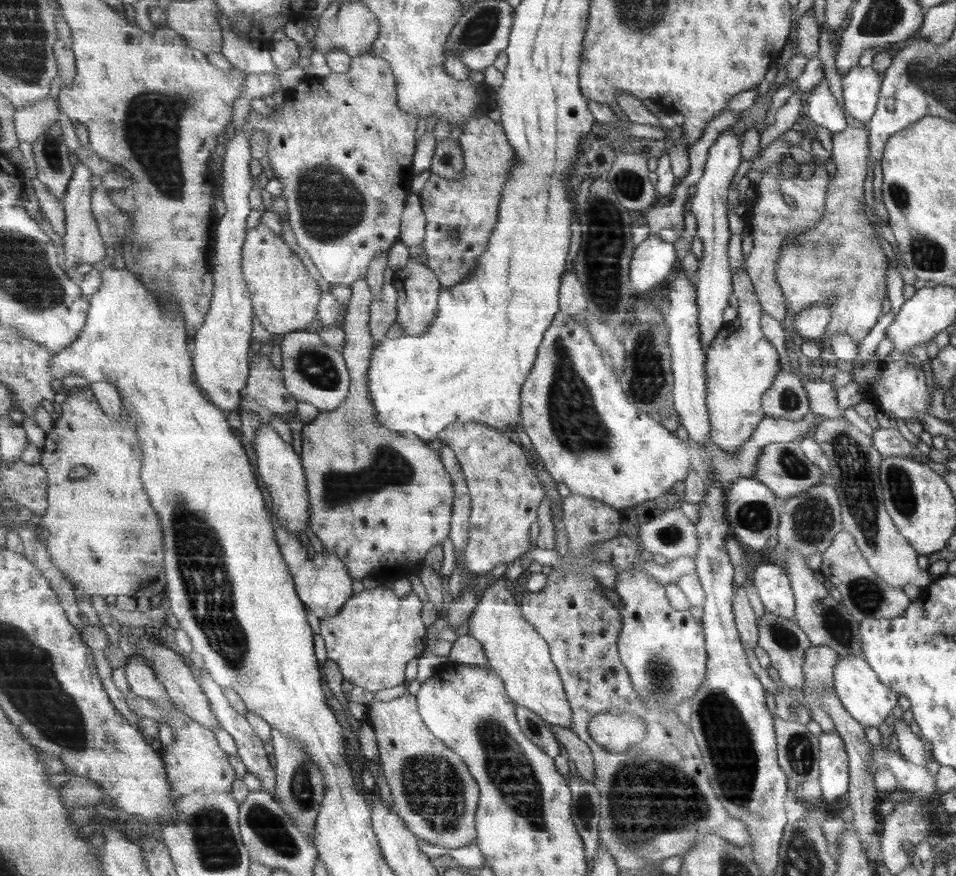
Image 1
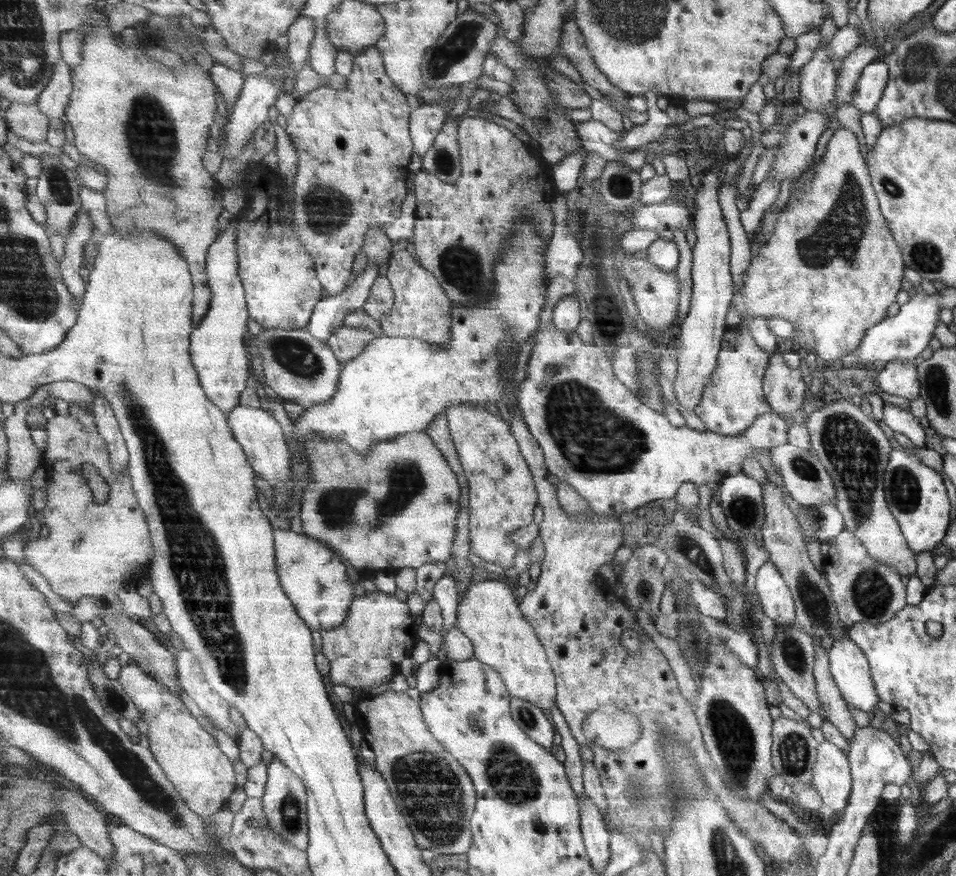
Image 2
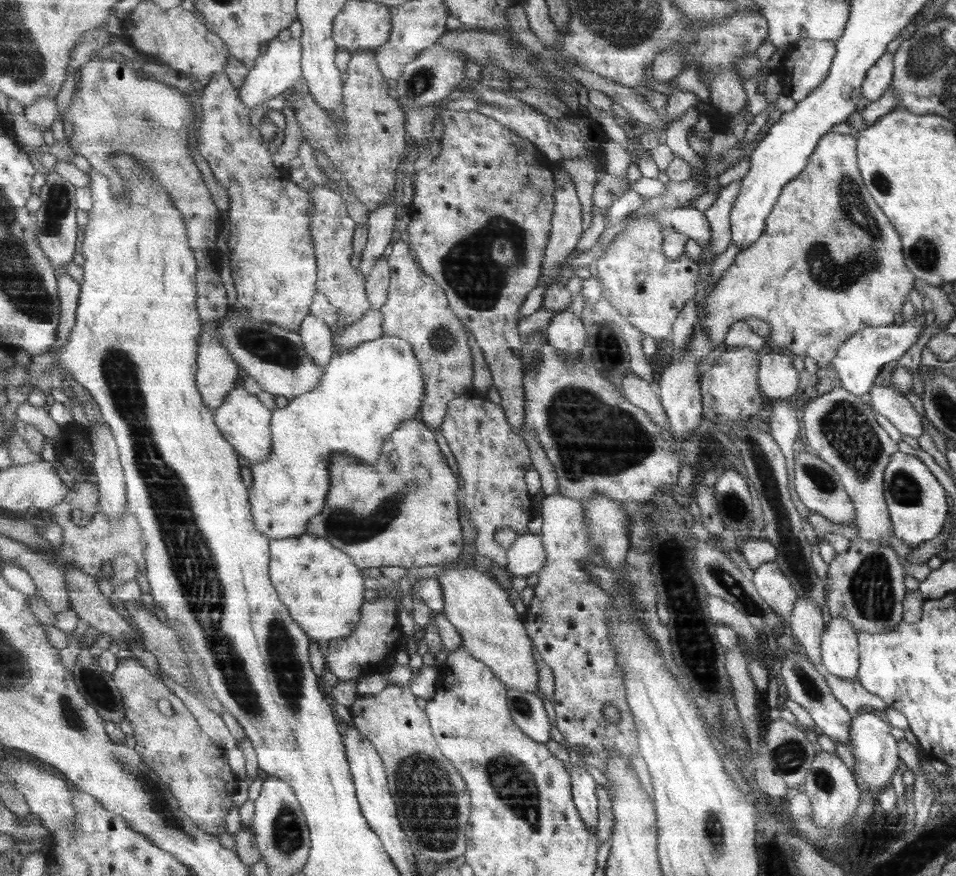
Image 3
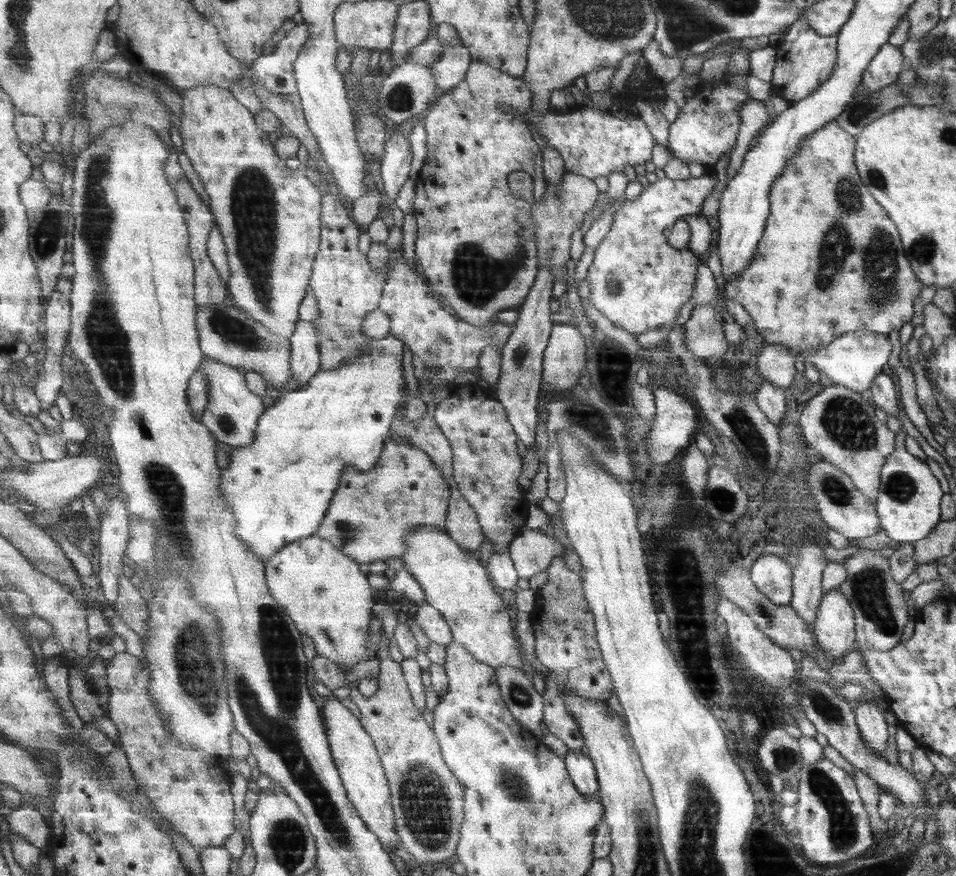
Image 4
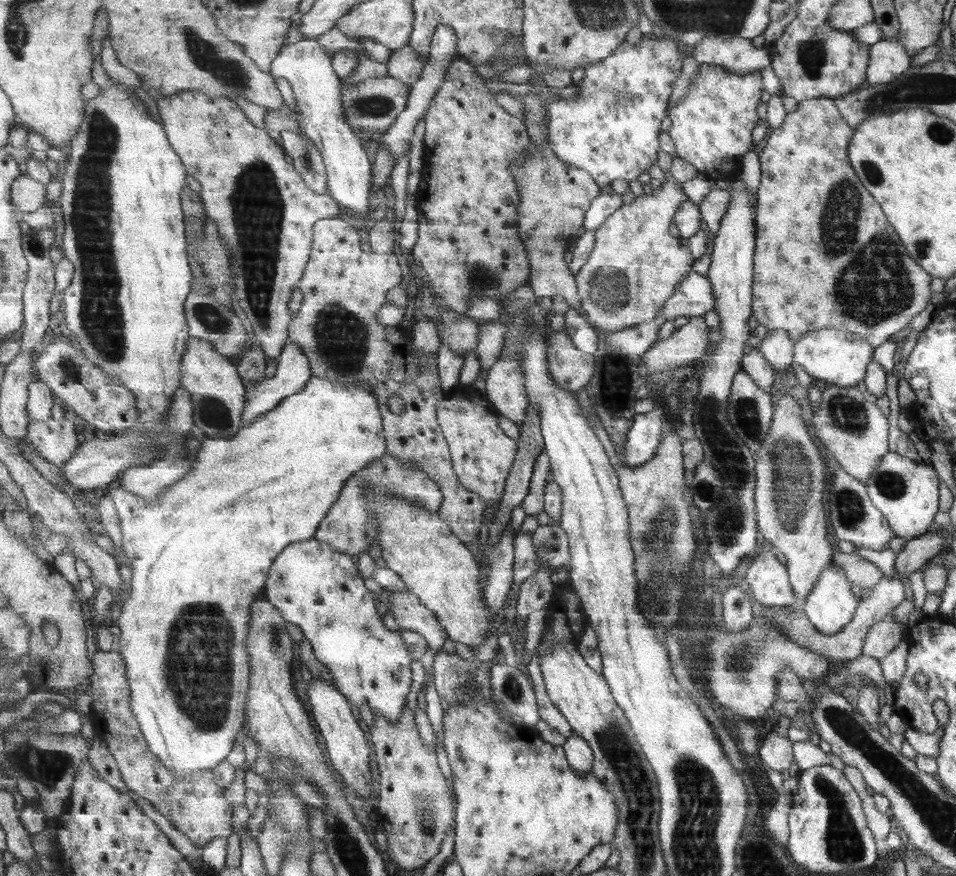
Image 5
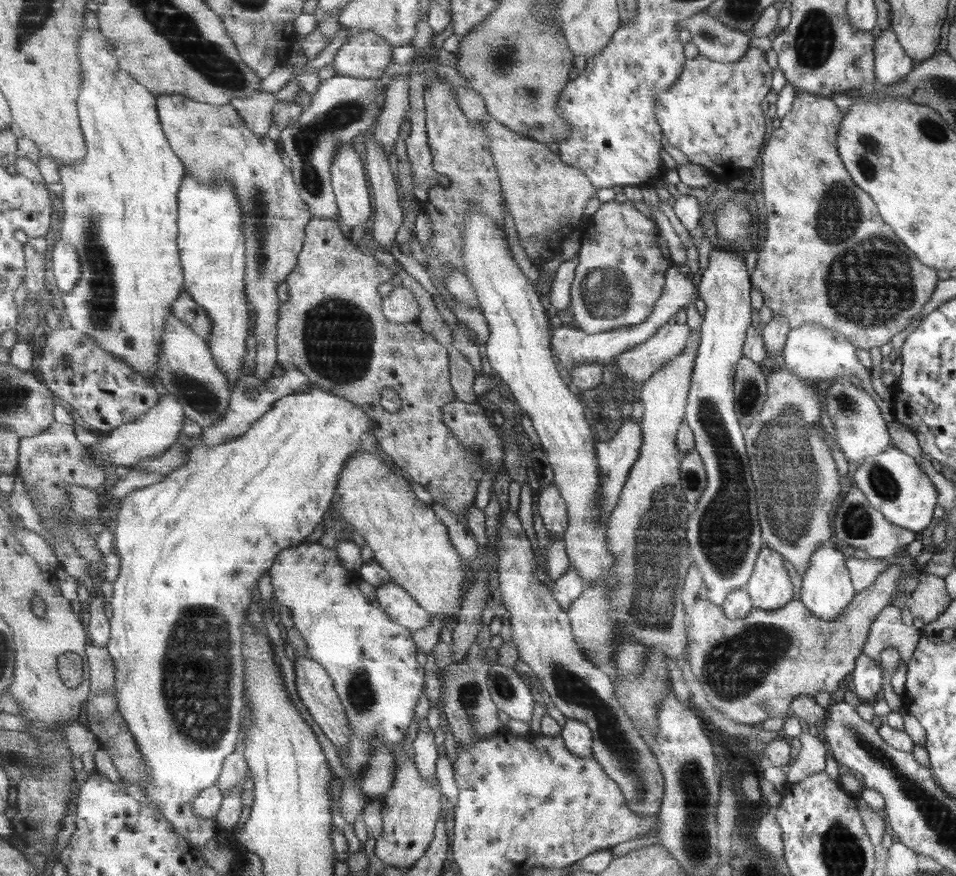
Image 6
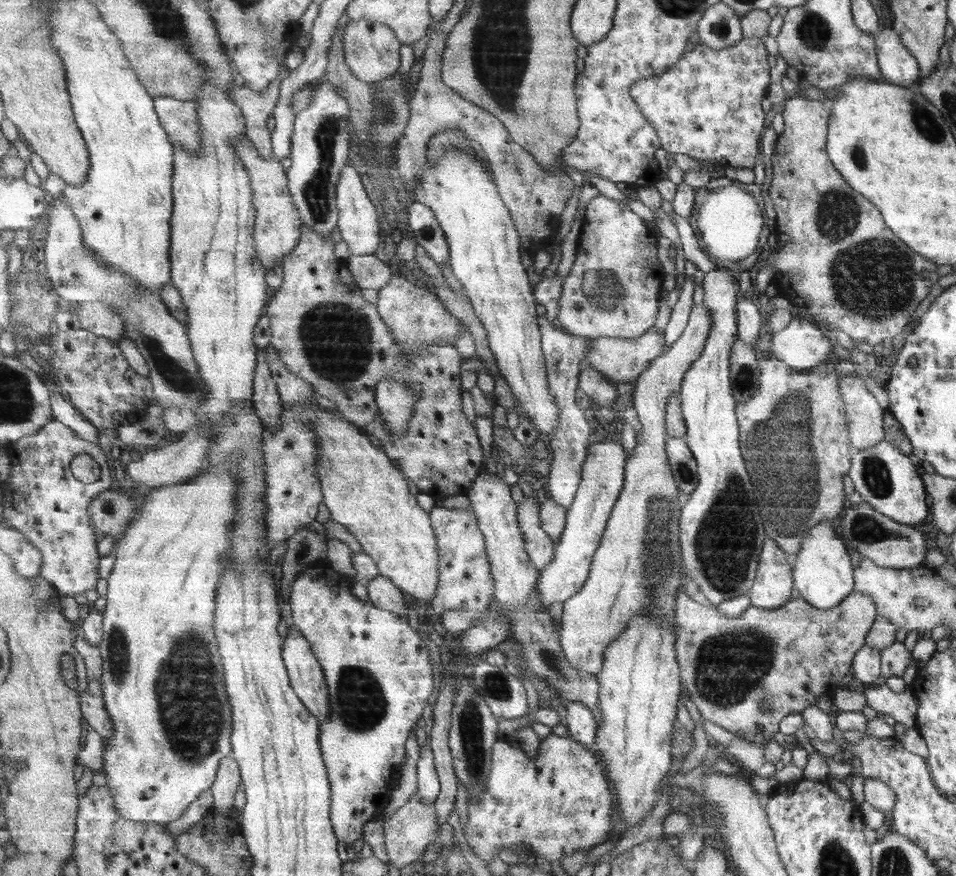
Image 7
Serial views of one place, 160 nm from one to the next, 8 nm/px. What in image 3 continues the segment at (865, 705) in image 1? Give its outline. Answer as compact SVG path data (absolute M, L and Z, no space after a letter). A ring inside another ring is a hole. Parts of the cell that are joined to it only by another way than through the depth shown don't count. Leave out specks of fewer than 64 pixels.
M831 618L821 633L819 648L822 665L829 674L856 680L858 642L848 620Z

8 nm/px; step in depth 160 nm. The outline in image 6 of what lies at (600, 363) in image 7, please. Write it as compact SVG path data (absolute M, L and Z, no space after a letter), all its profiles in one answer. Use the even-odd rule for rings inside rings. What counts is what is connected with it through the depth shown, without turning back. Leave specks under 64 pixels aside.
M665 324L655 336L616 356L617 368L627 381L647 382L687 348L692 335L686 324Z

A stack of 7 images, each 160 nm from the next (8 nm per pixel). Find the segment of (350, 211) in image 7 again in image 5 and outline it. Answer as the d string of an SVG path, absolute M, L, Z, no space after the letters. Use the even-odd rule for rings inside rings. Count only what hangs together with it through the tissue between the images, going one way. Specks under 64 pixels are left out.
M317 40L286 43L272 64L272 76L285 78L294 90L301 116L302 130L321 151L323 165L328 172L329 194L342 207L365 214L369 210L372 194L371 164L367 150L357 138L345 116L342 101L342 80L335 72L332 57Z

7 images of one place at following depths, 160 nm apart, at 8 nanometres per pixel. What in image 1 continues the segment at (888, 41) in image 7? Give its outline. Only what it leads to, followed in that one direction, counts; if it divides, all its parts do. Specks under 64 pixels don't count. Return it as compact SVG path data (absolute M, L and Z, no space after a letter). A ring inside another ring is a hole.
M870 66L851 67L841 80L845 112L866 124L876 107L881 86L881 75Z

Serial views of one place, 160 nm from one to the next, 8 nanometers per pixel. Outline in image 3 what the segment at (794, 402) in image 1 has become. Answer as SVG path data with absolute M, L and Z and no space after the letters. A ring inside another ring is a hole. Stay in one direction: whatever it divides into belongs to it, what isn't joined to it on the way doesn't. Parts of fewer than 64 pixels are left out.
M768 351L759 357L757 380L766 399L788 400L797 390L798 372L791 365L790 355Z

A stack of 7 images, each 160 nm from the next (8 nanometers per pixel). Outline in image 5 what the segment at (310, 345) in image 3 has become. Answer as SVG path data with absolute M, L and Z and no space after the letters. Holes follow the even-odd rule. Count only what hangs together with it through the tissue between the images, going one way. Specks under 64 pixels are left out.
M289 341L278 358L278 367L273 377L260 380L254 386L247 386L247 406L242 419L242 427L253 424L260 414L273 410L284 398L301 392L313 376L309 357L295 341Z

